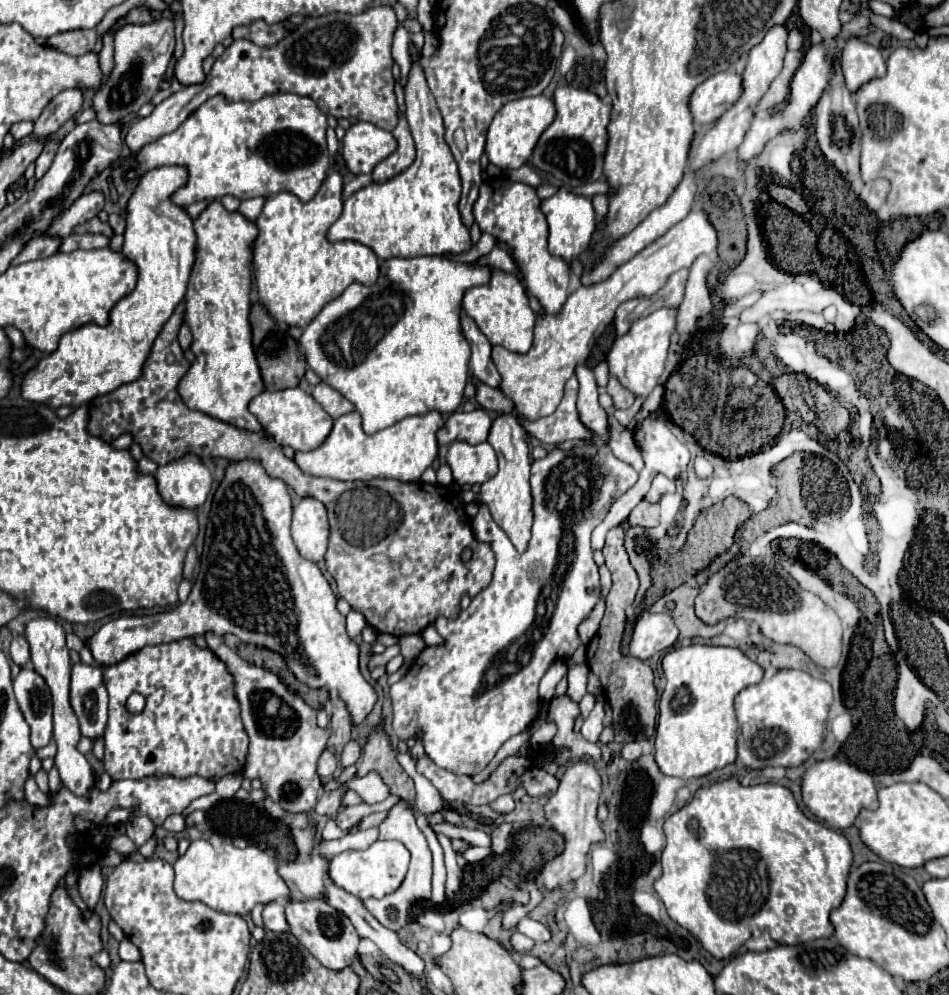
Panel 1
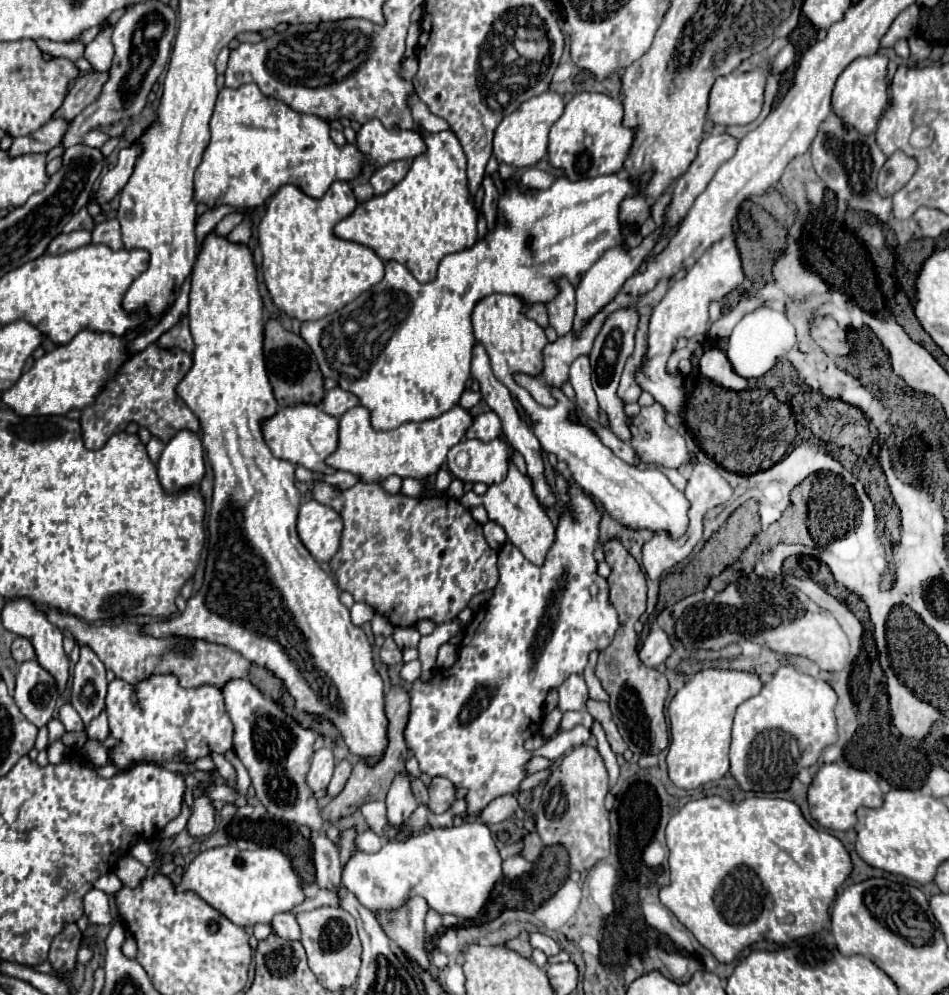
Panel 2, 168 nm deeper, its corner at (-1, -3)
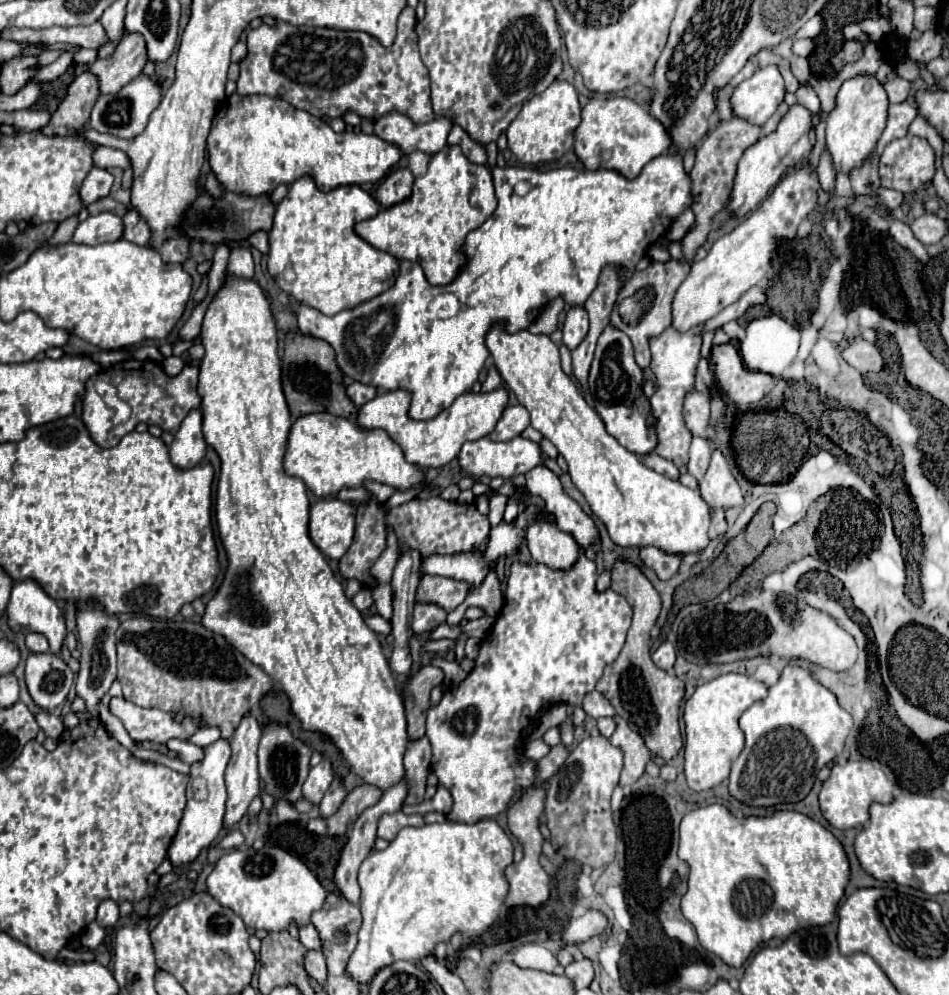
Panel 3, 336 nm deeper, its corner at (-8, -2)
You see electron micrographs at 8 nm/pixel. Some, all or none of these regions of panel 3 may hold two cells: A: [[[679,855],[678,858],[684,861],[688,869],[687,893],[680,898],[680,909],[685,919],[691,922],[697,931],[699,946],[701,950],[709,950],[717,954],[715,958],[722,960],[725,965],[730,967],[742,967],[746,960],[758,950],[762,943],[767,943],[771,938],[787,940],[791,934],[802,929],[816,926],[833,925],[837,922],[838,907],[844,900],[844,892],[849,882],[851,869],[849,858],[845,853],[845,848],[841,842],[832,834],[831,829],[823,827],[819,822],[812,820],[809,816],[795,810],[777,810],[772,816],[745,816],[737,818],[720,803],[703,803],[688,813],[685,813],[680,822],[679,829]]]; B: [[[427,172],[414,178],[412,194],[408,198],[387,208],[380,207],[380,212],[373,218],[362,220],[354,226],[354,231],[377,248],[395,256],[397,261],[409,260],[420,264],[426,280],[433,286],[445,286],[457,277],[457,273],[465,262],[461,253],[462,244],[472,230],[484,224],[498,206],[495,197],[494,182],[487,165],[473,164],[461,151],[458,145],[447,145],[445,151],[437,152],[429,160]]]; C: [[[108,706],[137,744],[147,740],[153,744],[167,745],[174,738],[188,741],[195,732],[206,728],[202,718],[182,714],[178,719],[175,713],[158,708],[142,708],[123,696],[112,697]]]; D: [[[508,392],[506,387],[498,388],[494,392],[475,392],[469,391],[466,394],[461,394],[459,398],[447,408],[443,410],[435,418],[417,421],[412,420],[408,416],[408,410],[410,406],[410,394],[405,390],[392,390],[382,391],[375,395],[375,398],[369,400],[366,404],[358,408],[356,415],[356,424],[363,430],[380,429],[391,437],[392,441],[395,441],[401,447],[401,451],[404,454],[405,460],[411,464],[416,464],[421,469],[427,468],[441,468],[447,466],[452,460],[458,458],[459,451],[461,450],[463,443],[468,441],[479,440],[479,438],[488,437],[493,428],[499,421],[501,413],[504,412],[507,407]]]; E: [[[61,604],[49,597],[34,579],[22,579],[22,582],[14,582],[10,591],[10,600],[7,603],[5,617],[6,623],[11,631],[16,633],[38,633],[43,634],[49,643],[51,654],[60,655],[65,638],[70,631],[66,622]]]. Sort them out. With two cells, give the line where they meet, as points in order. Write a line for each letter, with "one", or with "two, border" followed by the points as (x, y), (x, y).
A: one
B: one
C: one
D: one
E: one

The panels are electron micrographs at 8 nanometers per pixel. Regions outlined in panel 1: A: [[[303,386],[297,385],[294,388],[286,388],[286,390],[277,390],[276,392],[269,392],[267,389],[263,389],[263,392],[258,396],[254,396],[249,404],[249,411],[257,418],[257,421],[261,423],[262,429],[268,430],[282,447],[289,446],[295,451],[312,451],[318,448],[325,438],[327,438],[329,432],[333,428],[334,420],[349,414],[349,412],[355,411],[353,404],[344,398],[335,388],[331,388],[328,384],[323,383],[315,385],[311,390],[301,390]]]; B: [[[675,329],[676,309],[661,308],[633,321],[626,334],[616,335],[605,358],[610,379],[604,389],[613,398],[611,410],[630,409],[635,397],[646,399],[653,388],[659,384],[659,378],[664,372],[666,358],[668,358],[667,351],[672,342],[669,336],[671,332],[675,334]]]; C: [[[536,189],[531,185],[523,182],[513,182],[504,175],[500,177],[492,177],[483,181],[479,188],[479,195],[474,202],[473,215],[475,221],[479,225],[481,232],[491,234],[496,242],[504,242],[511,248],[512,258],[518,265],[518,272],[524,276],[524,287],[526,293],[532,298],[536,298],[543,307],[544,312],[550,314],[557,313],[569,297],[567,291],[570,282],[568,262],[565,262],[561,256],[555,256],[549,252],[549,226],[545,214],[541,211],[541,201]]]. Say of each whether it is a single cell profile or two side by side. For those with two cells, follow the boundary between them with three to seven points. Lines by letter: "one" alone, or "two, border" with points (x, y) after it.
A: two, border (310, 391), (312, 397), (333, 421)
B: two, border (610, 377), (613, 376), (634, 397)
C: one

